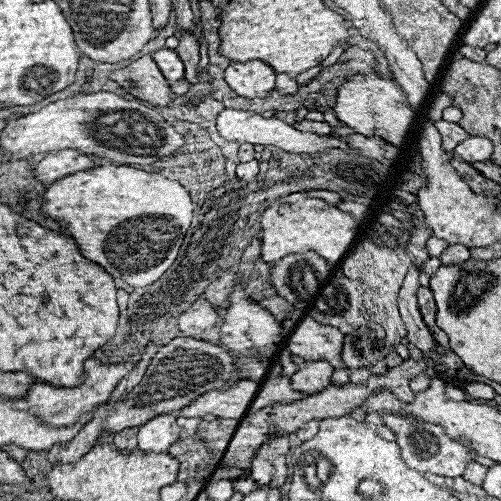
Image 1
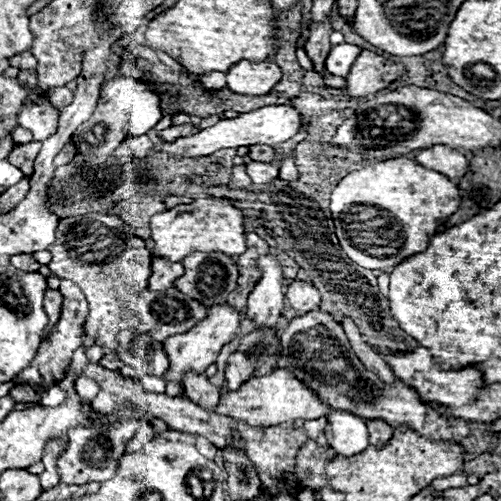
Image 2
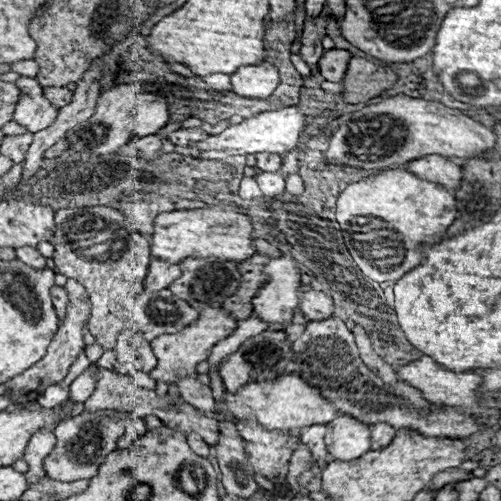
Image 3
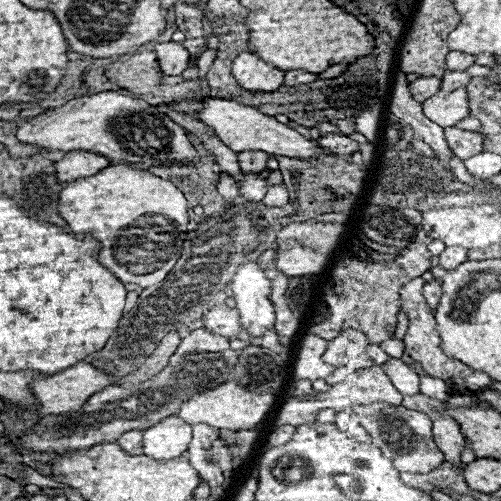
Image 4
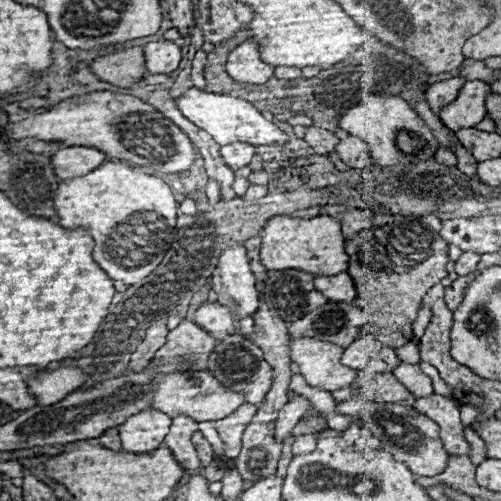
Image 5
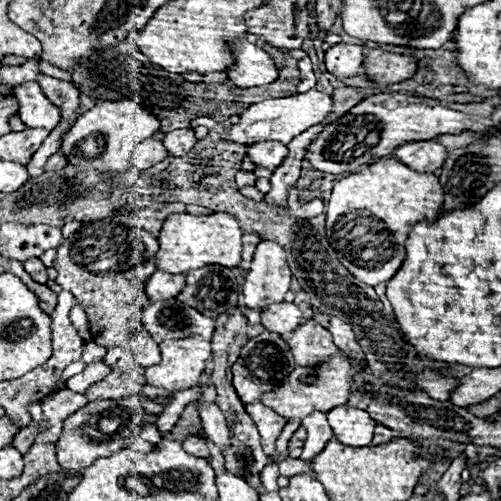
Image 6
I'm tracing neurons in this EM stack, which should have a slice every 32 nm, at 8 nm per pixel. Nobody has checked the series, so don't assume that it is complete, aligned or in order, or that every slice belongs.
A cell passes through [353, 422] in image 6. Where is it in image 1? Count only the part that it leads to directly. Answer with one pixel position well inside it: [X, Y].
[157, 435]

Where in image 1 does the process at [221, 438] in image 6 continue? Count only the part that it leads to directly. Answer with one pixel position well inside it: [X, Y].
[313, 376]

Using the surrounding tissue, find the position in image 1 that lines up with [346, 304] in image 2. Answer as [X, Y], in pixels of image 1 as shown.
[155, 327]

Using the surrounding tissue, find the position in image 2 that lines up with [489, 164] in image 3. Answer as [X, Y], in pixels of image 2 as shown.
[493, 153]

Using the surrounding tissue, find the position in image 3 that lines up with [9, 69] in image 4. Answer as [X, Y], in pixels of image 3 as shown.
[493, 70]

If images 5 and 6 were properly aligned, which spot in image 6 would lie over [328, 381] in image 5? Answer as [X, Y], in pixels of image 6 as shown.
[173, 380]

